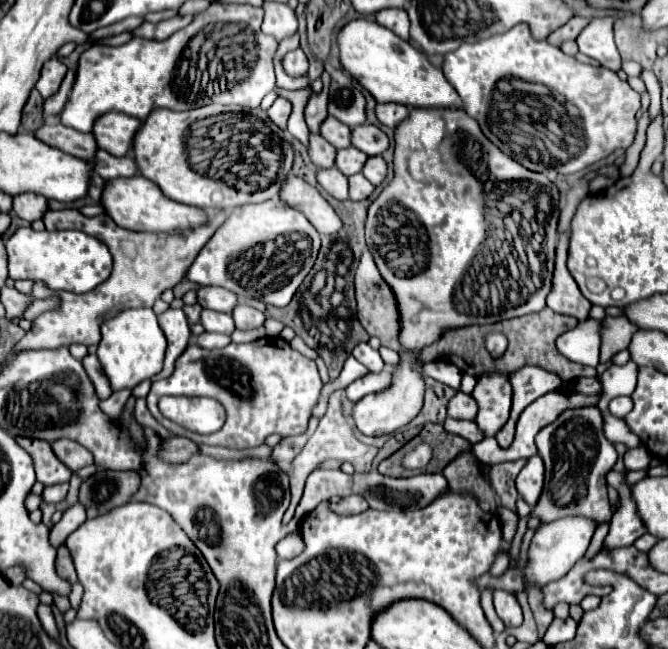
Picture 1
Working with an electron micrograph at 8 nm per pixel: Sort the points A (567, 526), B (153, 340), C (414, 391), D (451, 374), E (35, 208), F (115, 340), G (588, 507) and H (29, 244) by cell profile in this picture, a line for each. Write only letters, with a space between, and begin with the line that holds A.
A
B F
C
D
E
G
H

